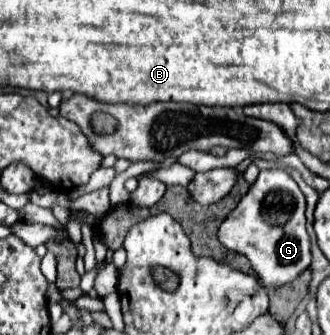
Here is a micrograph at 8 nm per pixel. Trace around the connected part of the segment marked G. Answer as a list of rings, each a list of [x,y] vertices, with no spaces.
[[[279,168],[261,170],[257,182],[221,224],[219,240],[225,248],[247,256],[265,290],[279,290],[291,284],[311,264],[305,230],[305,196],[297,182]]]

